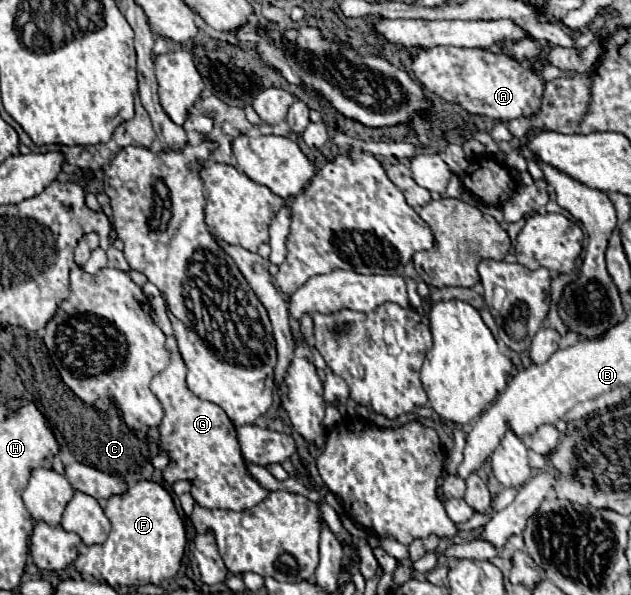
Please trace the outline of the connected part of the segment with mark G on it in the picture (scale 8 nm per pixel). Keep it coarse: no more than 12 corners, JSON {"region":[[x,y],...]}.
{"region":[[174,337],[150,389],[164,405],[164,479],[210,509],[268,491],[246,471],[222,407],[186,387]]}

